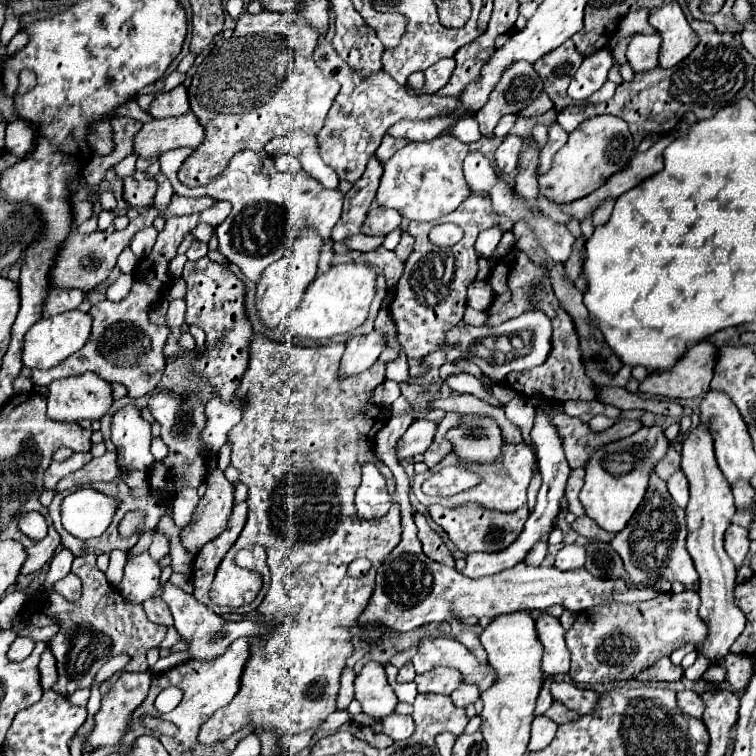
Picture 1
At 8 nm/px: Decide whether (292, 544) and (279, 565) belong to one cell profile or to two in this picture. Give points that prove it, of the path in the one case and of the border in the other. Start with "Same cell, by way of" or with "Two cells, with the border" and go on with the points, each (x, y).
Same cell, by way of (282, 551)

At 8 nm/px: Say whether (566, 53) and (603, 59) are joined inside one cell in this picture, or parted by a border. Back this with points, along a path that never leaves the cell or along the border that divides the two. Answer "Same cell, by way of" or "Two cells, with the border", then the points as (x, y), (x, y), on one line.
Two cells, with the border (575, 102), (567, 95), (567, 90), (572, 77), (576, 74), (576, 71), (580, 68), (581, 62), (583, 62), (585, 58)

